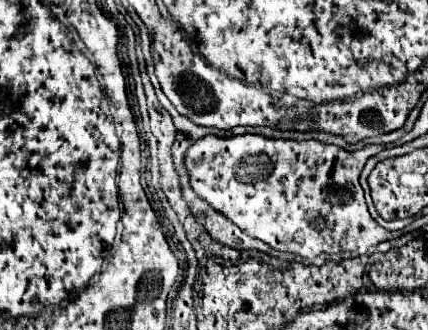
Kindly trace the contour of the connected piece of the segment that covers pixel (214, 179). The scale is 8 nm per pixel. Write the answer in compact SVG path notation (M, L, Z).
M205 135L185 153L185 167L193 191L205 199L217 213L231 219L245 235L255 237L269 247L295 253L305 259L313 259L321 253L347 251L353 257L365 255L377 243L401 237L401 231L383 229L367 211L359 175L369 157L377 155L389 145L367 145L359 151L343 151L335 145L323 145L319 141L291 141L291 139L267 139L263 135L237 135L217 137Z

